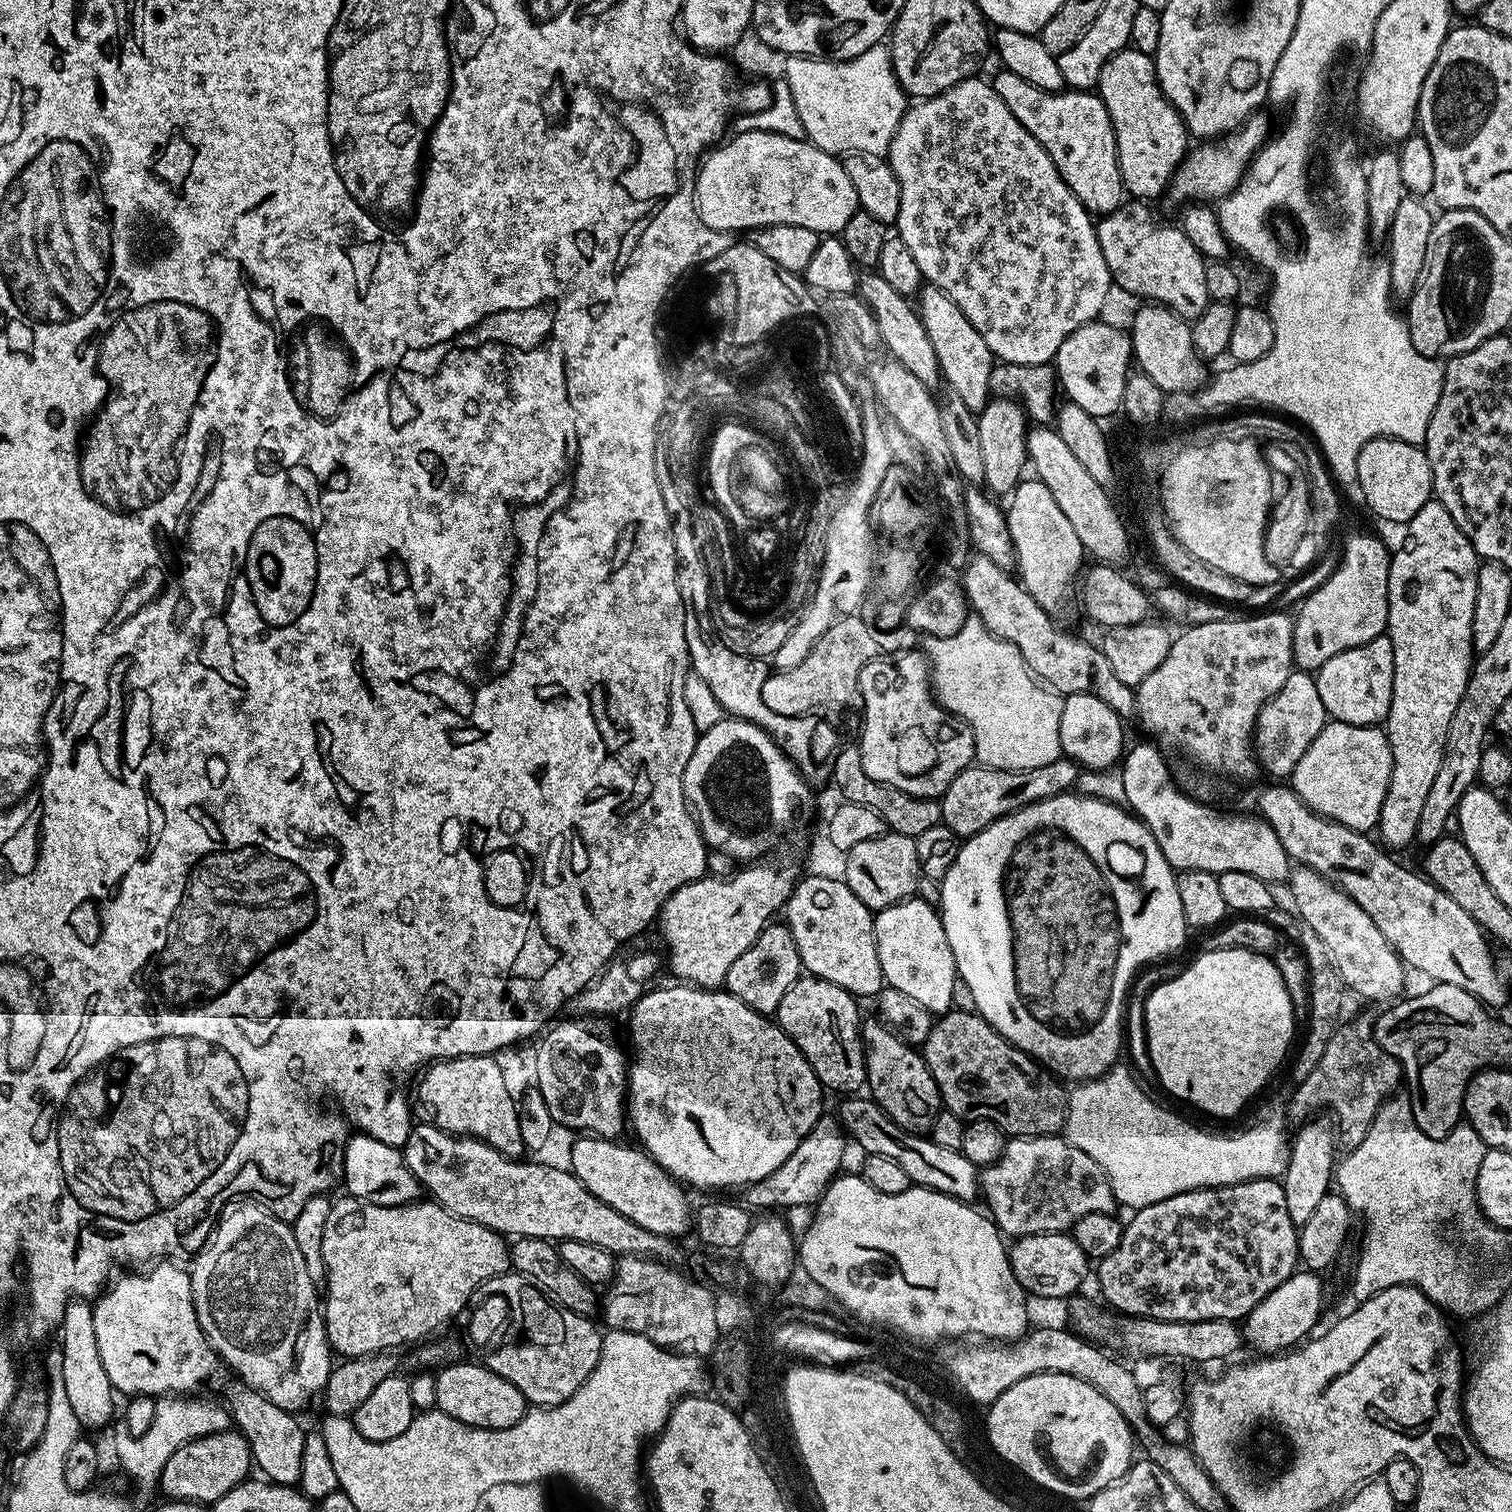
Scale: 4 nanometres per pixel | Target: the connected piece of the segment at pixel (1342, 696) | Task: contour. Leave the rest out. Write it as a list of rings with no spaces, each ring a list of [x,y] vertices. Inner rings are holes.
[[[1386,634],[1362,646],[1342,650],[1342,654],[1334,654],[1334,658],[1330,658],[1330,662],[1316,669],[1314,675],[1318,694],[1322,698],[1322,706],[1327,710],[1331,719],[1341,720],[1347,724],[1367,724],[1369,726],[1376,726],[1387,721],[1394,686],[1394,646],[1392,639]]]

